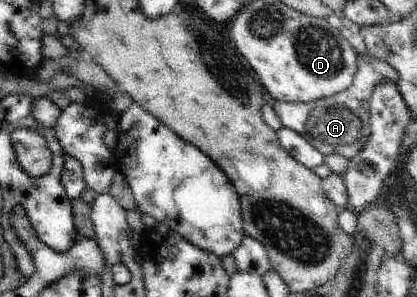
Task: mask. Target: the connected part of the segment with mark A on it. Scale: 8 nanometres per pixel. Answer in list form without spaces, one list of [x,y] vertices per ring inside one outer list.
[[[360,57],[358,72],[353,83],[340,94],[326,97],[311,103],[276,101],[274,110],[280,117],[283,127],[291,128],[304,137],[304,140],[319,150],[324,156],[338,153],[350,160],[365,144],[371,133],[369,123],[369,102],[374,90],[382,79],[390,79],[397,84],[399,74],[386,62],[374,57]]]

